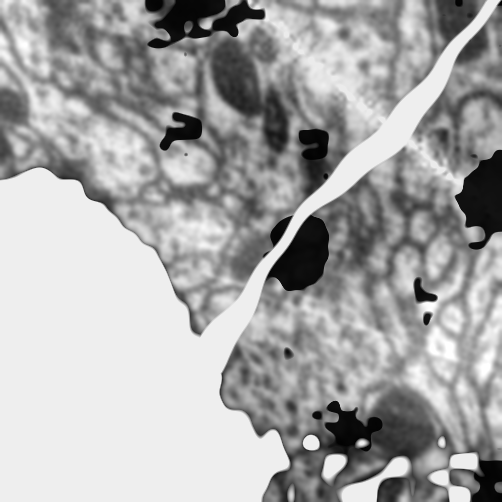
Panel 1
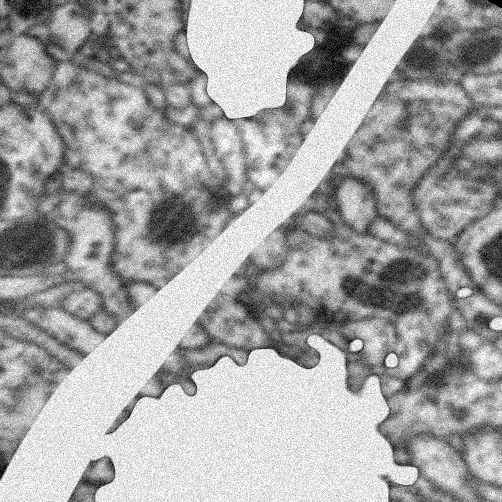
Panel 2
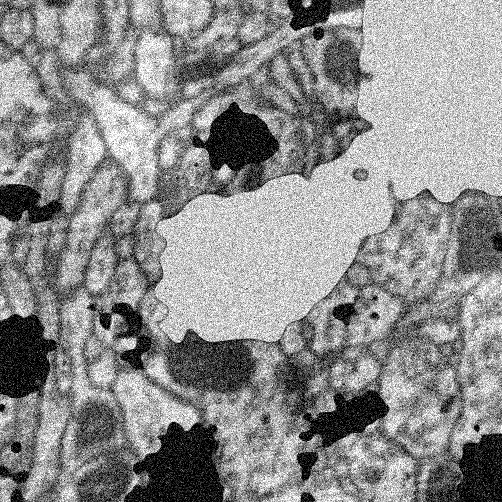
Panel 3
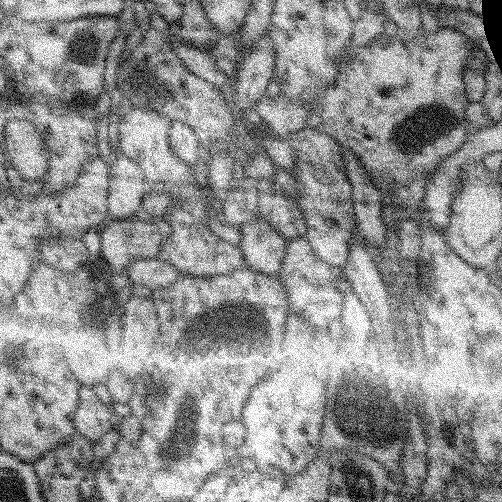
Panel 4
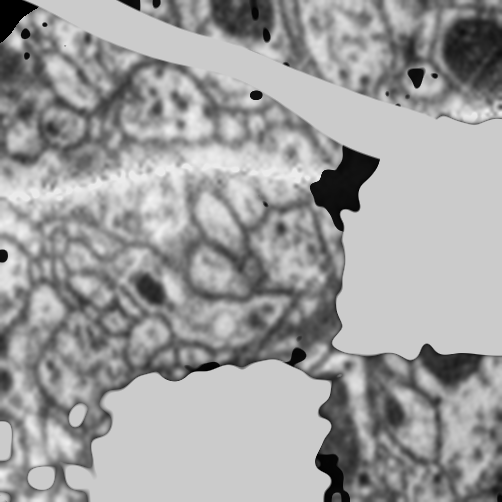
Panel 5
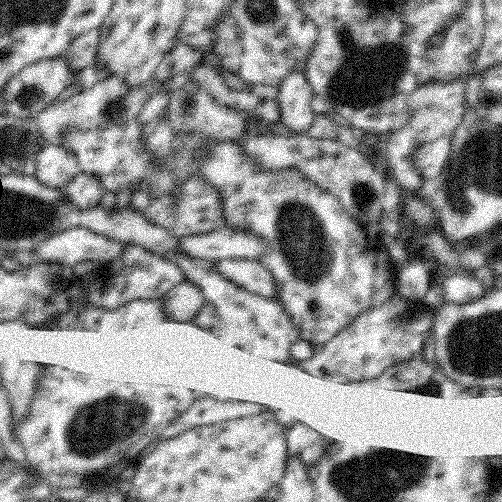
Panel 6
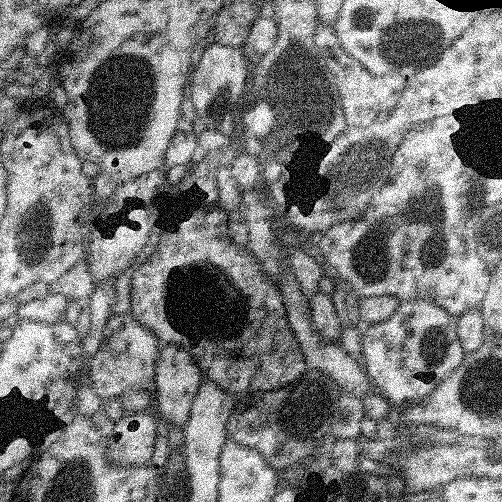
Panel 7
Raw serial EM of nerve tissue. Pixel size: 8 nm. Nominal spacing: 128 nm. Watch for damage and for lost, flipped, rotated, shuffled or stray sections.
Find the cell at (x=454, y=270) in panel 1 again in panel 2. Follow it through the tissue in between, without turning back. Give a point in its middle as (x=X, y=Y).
(x=91, y=234)

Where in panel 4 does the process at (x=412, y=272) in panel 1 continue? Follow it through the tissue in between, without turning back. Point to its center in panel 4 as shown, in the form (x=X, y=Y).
(x=299, y=336)

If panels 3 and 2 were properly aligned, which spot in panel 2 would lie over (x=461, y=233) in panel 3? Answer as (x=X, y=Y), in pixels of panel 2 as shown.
(x=429, y=85)

